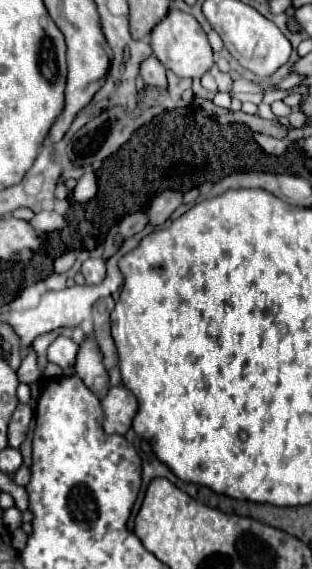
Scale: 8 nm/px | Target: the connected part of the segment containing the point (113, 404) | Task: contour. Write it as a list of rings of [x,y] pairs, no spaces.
[[[110,387],[108,395],[102,399],[104,409],[104,431],[124,435],[132,427],[132,417],[136,415],[138,401],[136,397],[124,387]]]

